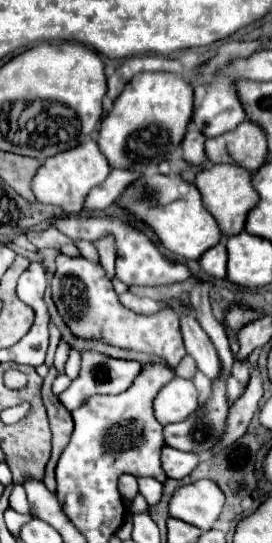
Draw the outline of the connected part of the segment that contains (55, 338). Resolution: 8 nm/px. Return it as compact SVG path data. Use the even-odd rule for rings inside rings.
M51 321L49 322L49 335L49 346L45 365L50 368L54 364L55 351L60 341L60 332Z

